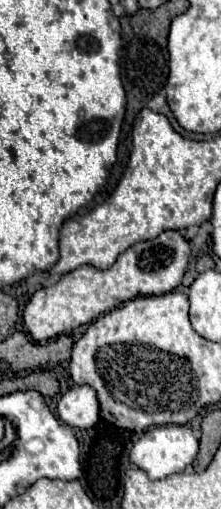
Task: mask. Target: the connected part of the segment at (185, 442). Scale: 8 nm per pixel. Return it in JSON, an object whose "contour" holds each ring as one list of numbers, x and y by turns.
{"contour":[[157,426,151,428,149,432,145,432,131,448,131,464,135,464,137,468,141,468,151,480,159,480,165,478,169,474,175,472,183,472,187,466,191,466,193,458,197,456,199,450,199,442,193,436,193,432,185,426]]}

